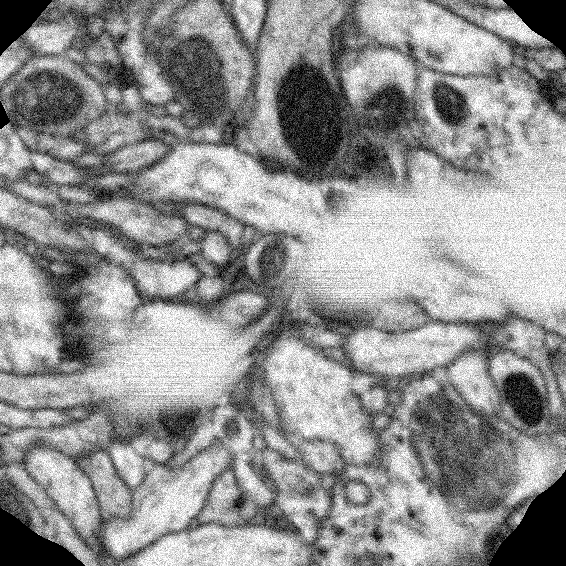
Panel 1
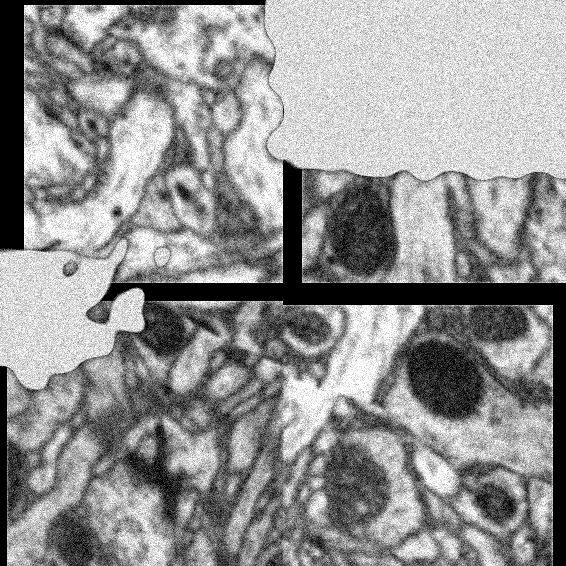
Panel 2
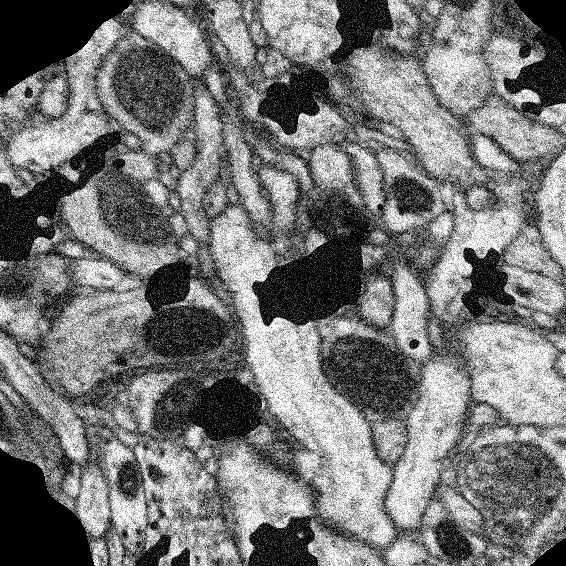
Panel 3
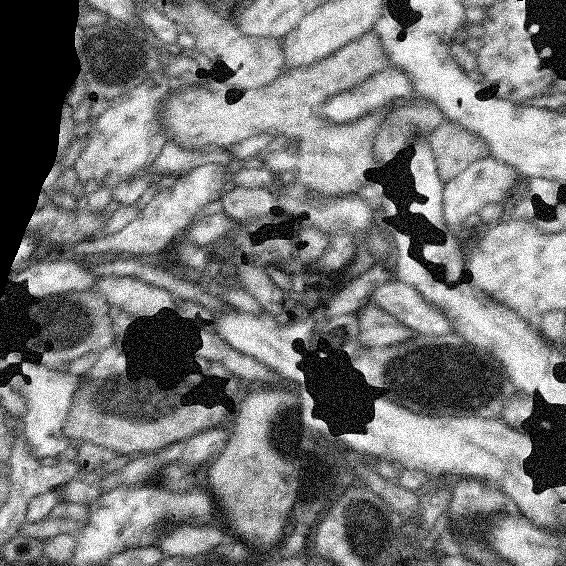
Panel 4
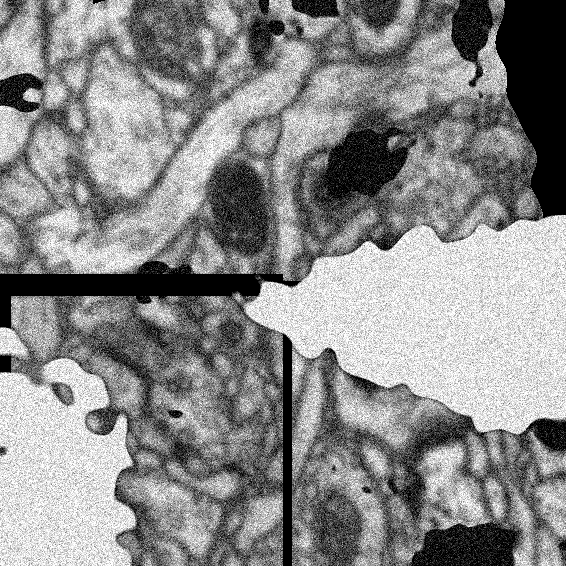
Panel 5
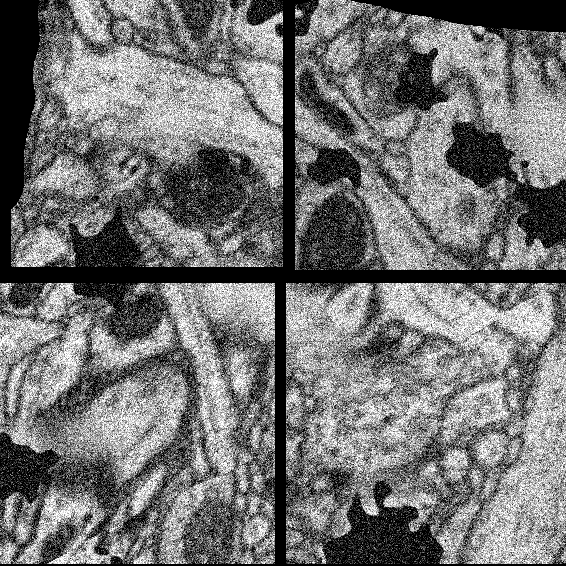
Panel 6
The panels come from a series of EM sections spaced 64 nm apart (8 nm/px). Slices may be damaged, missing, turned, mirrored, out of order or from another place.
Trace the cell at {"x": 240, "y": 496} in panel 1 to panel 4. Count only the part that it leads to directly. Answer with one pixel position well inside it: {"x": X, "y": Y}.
{"x": 453, "y": 150}

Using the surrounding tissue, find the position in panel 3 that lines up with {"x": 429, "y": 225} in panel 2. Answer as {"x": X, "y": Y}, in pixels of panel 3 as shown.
{"x": 307, "y": 412}

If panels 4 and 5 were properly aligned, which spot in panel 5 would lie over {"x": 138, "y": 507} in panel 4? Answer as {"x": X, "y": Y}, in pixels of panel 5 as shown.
{"x": 444, "y": 511}

